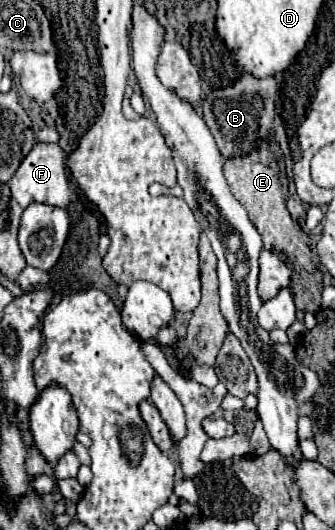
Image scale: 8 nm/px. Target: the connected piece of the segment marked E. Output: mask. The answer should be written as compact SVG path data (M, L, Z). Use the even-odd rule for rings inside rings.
M269 137L261 143L259 151L251 153L249 157L245 159L227 159L225 161L225 179L231 187L231 193L235 195L237 201L241 201L241 205L247 209L249 213L249 219L253 221L255 229L261 233L263 237L263 247L267 251L273 251L273 253L279 253L283 255L285 263L293 269L299 269L299 271L317 271L315 263L311 261L311 249L307 245L309 241L309 235L301 231L299 223L295 223L285 207L285 197L289 195L287 191L287 177L285 177L285 163L283 163L283 153L281 149L277 147L275 139Z

